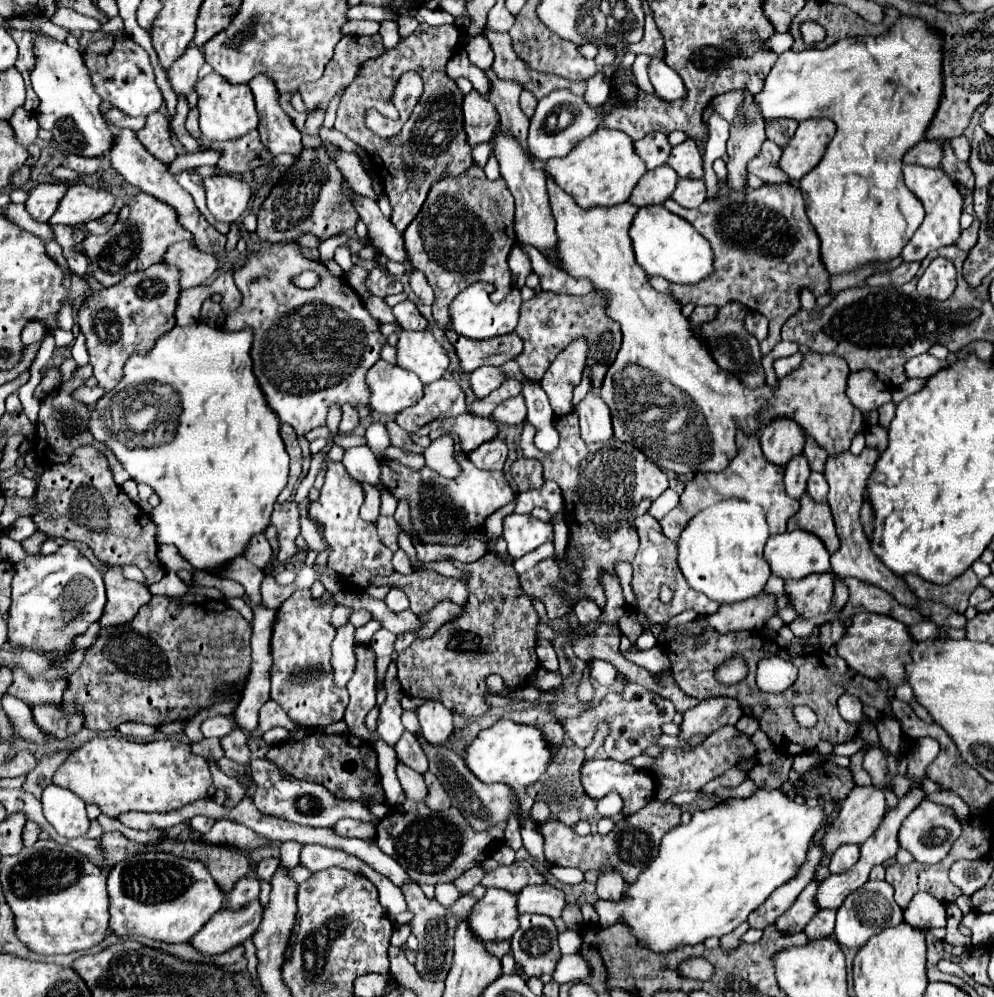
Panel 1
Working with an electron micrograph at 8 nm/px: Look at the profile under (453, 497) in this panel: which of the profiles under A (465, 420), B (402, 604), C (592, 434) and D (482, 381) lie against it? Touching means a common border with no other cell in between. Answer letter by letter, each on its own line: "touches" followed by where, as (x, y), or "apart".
A: touches (459, 444)
B: apart
C: apart
D: apart

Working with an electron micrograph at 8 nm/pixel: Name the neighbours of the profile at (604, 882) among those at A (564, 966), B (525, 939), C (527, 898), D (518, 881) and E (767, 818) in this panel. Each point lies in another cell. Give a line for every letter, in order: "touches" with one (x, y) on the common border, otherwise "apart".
A: apart
B: apart
C: apart
D: apart
E: touches (615, 900)

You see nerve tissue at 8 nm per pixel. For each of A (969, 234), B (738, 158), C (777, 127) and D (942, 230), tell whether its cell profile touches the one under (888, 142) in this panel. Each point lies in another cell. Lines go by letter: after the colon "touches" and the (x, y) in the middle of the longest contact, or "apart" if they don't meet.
A: apart
B: touches (759, 108)
C: touches (781, 118)
D: touches (921, 203)

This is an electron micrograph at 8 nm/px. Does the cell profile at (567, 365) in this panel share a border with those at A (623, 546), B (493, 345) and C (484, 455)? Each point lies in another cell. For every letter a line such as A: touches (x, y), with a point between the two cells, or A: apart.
A: touches (563, 415)
B: apart
C: apart

